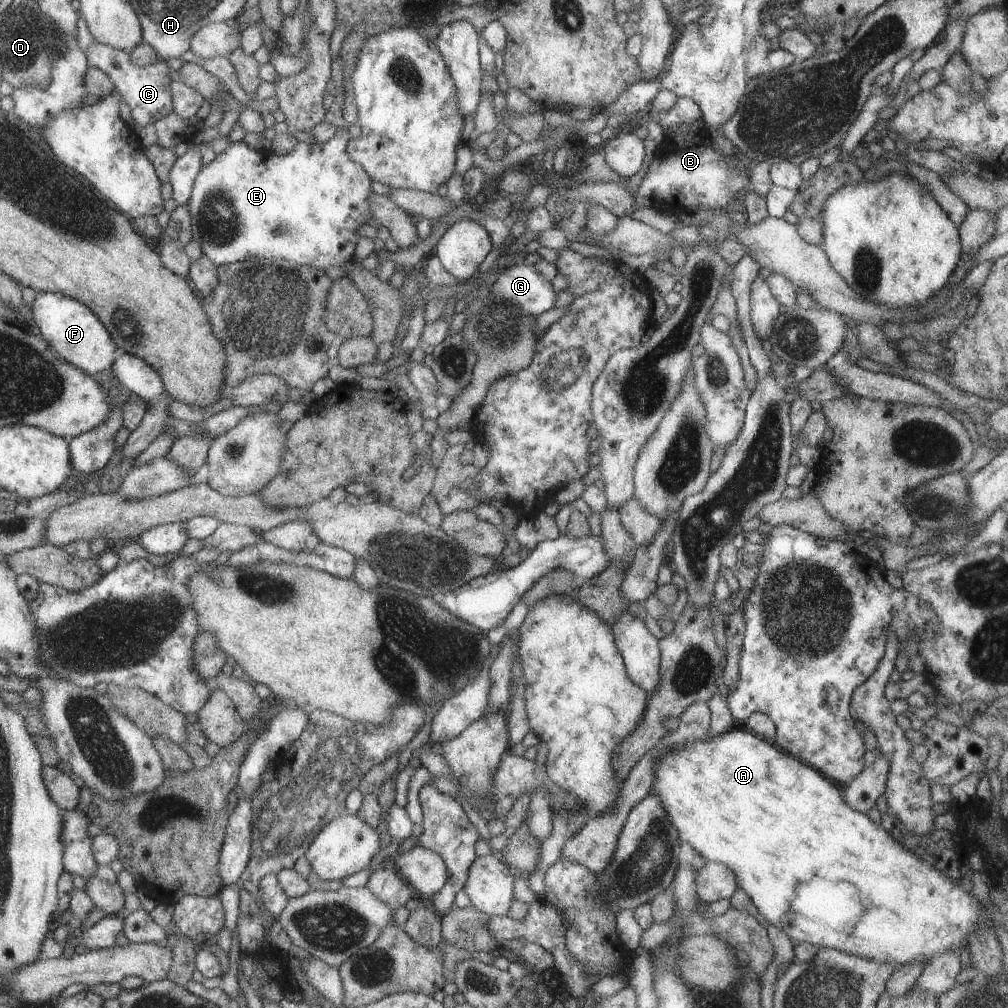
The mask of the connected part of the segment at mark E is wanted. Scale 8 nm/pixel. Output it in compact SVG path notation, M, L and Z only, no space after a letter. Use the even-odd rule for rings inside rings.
M348 126L338 128L337 133L331 140L325 143L306 143L300 141L295 144L294 149L285 155L275 154L273 150L254 150L246 144L243 140L240 142L230 143L224 152L216 155L214 160L208 165L201 165L200 170L197 172L195 181L193 182L193 191L191 199L189 200L189 210L191 214L191 230L193 240L200 243L204 255L209 256L217 266L227 265L238 261L246 261L248 258L284 258L284 260L292 260L296 265L306 265L319 271L325 271L328 267L340 267L348 261L356 259L354 249L358 242L359 236L356 230L370 222L374 218L371 204L371 194L373 193L370 186L372 180L366 174L366 171L354 162L348 154L346 142L348 138L352 138L348 133Z

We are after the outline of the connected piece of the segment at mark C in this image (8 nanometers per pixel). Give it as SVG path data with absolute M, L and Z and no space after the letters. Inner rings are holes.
M94 44L85 51L85 55L90 67L96 67L105 72L115 86L123 100L132 109L132 118L138 123L138 127L152 125L157 120L163 119L170 111L174 111L171 92L169 91L170 68L166 60L159 60L157 63L139 67L130 60L129 51L112 48L110 45Z

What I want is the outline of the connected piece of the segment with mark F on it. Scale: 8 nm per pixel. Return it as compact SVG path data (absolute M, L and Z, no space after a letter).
M42 291L30 305L33 313L31 327L45 338L50 348L58 352L66 362L97 376L111 368L117 346L109 330L83 302L62 293Z

